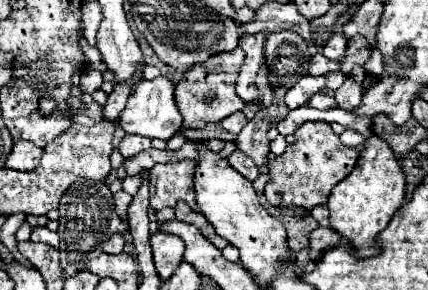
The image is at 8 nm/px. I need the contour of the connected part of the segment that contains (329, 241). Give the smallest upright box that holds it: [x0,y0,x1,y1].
[309,225,341,261]

